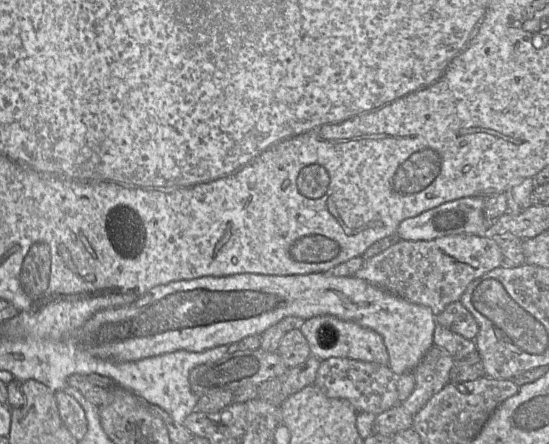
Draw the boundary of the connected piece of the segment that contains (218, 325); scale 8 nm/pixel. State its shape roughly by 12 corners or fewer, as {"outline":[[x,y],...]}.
{"outline":[[239,273],[158,285],[76,330],[131,362],[321,315],[380,334],[397,376],[430,308],[355,276]]}

